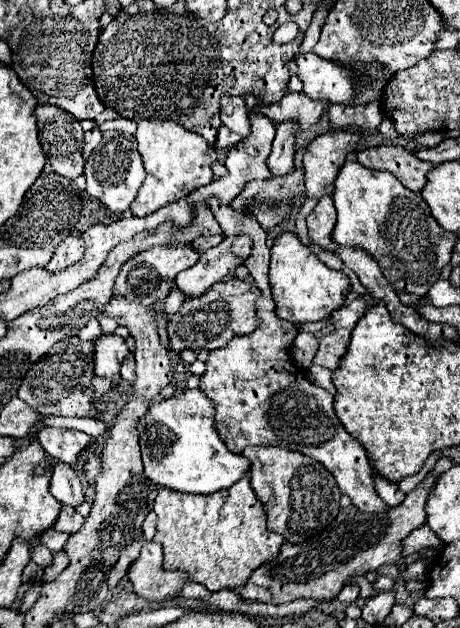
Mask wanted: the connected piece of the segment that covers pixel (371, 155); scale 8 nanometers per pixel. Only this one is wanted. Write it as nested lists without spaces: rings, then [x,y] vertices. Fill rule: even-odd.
[[[375,146],[357,152],[357,162],[371,170],[391,172],[411,192],[421,192],[427,184],[427,172],[433,168],[431,162],[419,160],[403,146]]]

